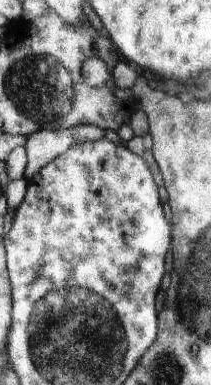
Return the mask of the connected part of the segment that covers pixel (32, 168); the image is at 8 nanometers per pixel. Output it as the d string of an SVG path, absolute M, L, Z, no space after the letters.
M77 125L73 128L39 130L26 140L27 168L23 177L28 181L46 164L55 160L75 143L84 140L96 141L104 137L104 130L93 125Z

